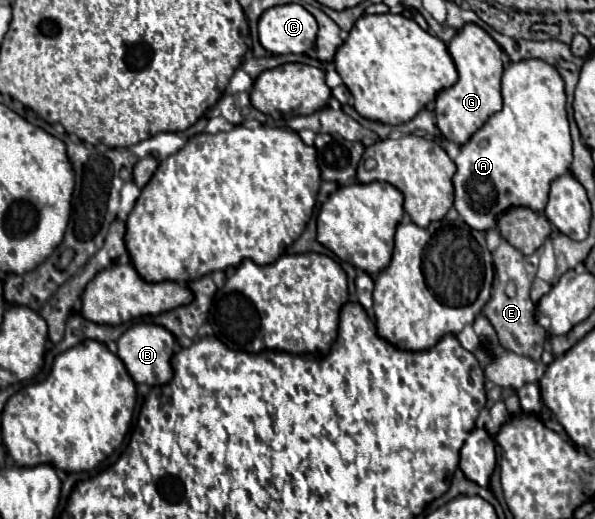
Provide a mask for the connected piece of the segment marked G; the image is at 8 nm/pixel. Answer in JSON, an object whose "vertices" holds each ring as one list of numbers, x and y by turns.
{"vertices":[[467,23,461,31,457,31,447,49,455,61,459,79,455,85,439,91,435,99,435,121,447,141,463,145,493,113,501,111,503,51,493,41,493,37,475,23]]}

